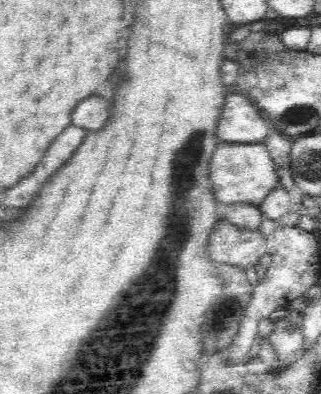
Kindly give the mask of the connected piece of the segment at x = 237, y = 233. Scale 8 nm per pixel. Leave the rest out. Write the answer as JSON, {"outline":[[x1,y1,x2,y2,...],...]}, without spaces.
{"outline":[[221,217,211,231,208,254,217,264,235,265,246,270,268,254,267,240,259,229,247,230]]}

